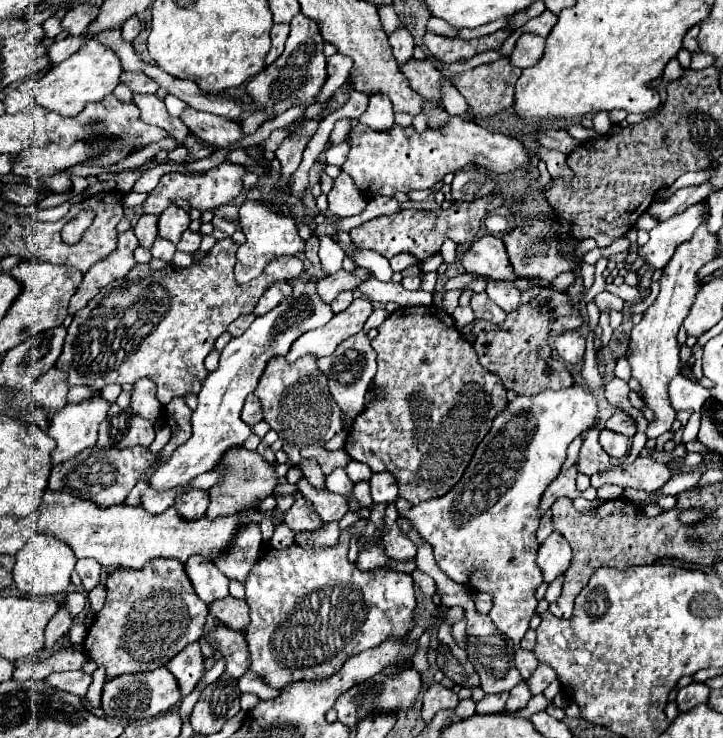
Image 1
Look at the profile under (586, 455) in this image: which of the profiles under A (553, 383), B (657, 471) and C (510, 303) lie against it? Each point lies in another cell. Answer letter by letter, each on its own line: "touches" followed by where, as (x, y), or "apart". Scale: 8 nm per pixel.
A: apart
B: touches (603, 471)
C: apart

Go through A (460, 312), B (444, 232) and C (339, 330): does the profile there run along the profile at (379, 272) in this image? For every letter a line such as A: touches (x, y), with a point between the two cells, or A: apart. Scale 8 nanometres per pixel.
A: apart
B: touches (373, 250)
C: apart

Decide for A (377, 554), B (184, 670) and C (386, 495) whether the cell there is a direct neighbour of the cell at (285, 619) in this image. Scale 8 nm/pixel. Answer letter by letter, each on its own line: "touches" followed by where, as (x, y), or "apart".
A: touches (382, 566)
B: apart
C: apart

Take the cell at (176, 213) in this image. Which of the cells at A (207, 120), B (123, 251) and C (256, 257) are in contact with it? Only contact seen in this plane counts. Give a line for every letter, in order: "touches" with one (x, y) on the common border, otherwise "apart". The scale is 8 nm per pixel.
A: apart
B: apart
C: apart

